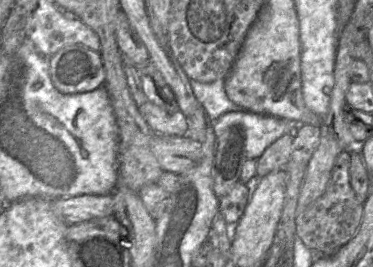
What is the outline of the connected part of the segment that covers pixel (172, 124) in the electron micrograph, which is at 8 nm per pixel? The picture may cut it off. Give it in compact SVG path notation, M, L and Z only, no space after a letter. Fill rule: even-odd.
M147 101L138 109L153 134L179 137L186 135L187 119L180 110L167 111L150 101Z

